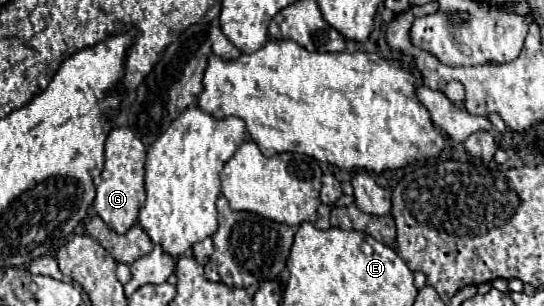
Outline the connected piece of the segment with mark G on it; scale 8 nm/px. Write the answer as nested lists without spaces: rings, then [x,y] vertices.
[[[129,127],[111,129],[105,141],[103,171],[94,179],[96,195],[93,199],[93,209],[115,233],[127,233],[133,225],[137,225],[139,209],[145,203],[143,165],[145,165],[145,145],[141,143],[141,139],[137,139]]]

